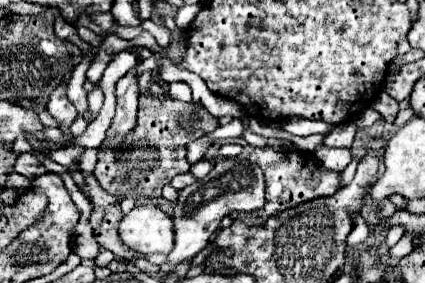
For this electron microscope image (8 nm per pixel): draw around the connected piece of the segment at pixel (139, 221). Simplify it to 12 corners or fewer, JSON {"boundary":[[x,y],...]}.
{"boundary":[[154,204],[122,218],[120,238],[140,254],[170,254],[174,224]]}

